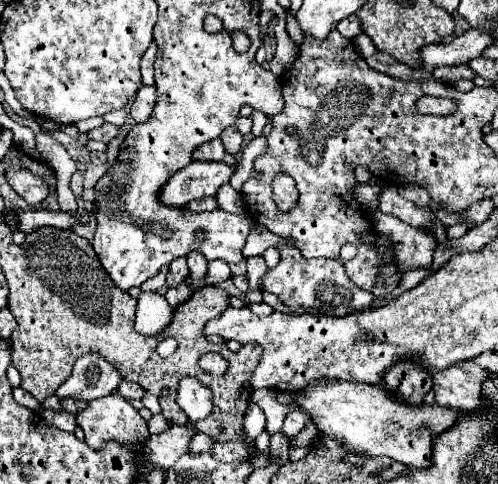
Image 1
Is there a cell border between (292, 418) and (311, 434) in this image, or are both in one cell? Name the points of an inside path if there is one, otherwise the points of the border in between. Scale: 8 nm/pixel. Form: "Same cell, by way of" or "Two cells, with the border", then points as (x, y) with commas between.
Two cells, with the border (290, 442), (298, 433), (300, 433), (300, 431), (302, 431), (302, 429), (304, 429), (304, 427), (307, 427), (309, 424), (312, 423)

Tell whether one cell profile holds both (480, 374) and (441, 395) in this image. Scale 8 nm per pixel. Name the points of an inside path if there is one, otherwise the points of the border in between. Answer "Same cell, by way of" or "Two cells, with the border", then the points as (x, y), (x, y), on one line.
Same cell, by way of (459, 395)

